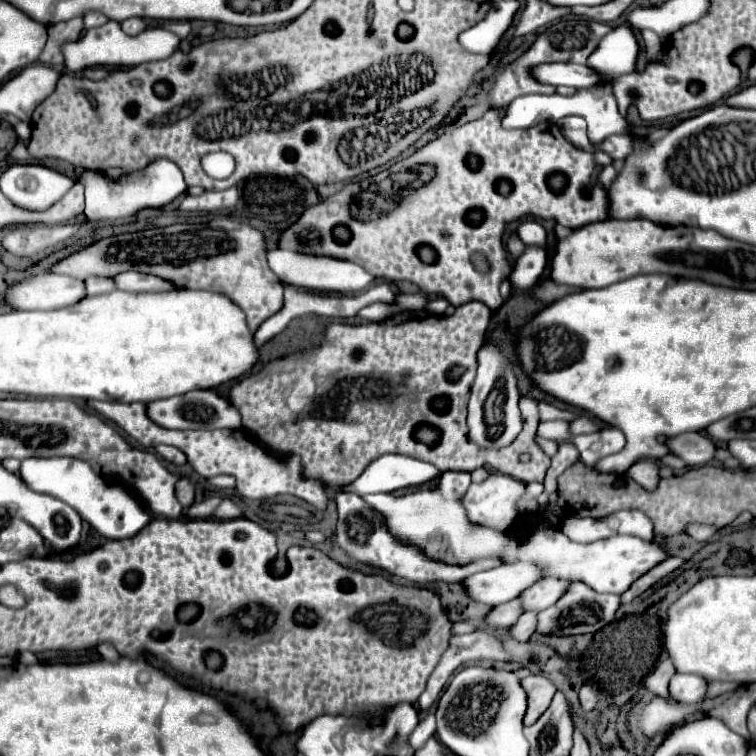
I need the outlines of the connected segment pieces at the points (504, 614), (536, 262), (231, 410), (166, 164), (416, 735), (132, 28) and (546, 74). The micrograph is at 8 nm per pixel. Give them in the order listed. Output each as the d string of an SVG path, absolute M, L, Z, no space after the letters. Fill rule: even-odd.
M516 598L516 600L510 600L502 606L496 606L488 616L486 616L486 622L492 626L492 628L508 628L512 626L520 616L522 616L524 608L522 608L522 600Z
M528 246L526 252L516 260L514 270L510 274L510 284L514 290L526 290L534 286L546 266L546 250L538 246Z
M192 390L182 396L156 400L148 404L148 416L164 428L188 428L188 430L214 430L214 428L242 428L240 412L222 396L212 390Z
M166 158L154 160L142 172L120 176L118 180L104 176L104 182L94 182L91 185L94 186L88 186L88 202L86 202L84 214L92 222L128 218L128 216L134 216L138 210L144 210L144 208L162 208L186 190L180 168Z
M428 712L428 714L420 720L420 724L418 724L416 730L412 732L412 736L408 738L408 742L410 742L408 746L414 748L414 752L420 750L420 748L424 746L424 742L426 742L430 736L434 736L434 732L436 732L436 720L434 720L434 714Z
M128 18L128 20L124 20L122 30L124 30L126 34L130 34L130 36L136 36L136 34L140 34L140 32L146 30L146 22L140 20L140 18Z
M546 64L532 68L536 80L554 86L572 86L572 88L592 88L602 82L602 76L590 66L580 64Z

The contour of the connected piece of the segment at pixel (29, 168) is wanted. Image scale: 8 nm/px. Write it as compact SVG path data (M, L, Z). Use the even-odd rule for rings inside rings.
M14 164L4 172L4 196L26 210L48 210L74 182L40 164Z

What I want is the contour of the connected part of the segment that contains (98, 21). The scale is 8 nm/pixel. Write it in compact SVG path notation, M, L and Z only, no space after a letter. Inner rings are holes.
M90 10L84 14L84 28L90 30L90 28L96 28L96 26L102 26L104 22L108 22L108 18L102 14L102 12L96 12L96 10Z

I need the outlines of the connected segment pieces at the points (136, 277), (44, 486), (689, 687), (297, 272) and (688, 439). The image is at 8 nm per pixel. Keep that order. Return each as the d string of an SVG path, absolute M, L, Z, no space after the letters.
M124 272L118 274L116 284L120 290L126 292L162 292L162 290L174 290L176 284L170 280L164 280L160 276L152 276L152 274L140 274L140 272Z
M26 458L20 468L22 480L40 494L50 494L72 508L78 510L82 520L92 524L102 536L112 540L122 540L138 534L150 520L150 512L142 502L138 502L126 488L118 484L106 484L92 466L78 458Z
M674 674L670 680L670 694L682 704L696 704L704 698L708 682L696 674Z
M270 250L268 252L268 264L276 272L278 278L282 278L284 284L298 286L298 288L310 288L310 290L322 290L322 292L344 292L344 294L354 294L366 290L372 282L374 276L368 274L362 266L332 258L332 256L312 256L312 254L300 254L292 250Z
M686 432L674 438L668 438L666 444L670 446L672 454L680 456L688 466L704 466L714 460L718 446L700 432Z

